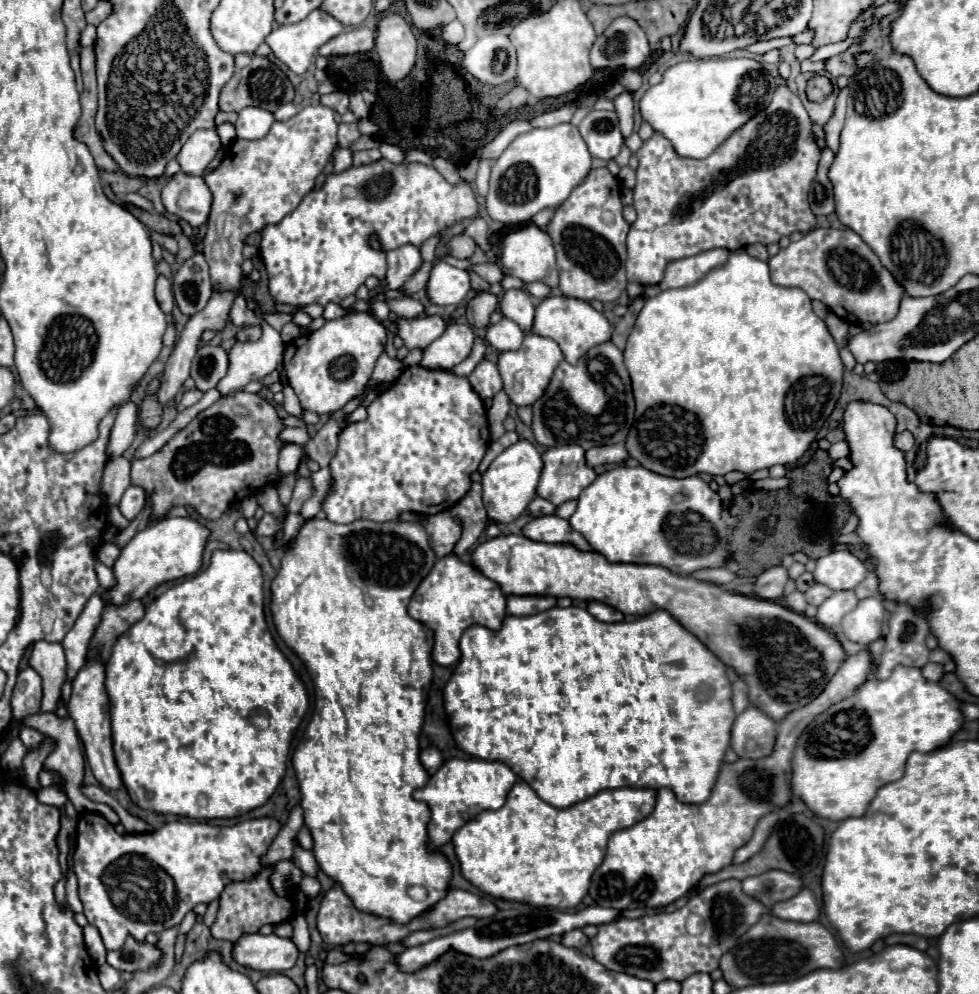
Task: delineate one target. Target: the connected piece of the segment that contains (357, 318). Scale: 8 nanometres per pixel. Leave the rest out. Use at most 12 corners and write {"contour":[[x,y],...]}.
{"contour":[[366,313],[290,343],[302,409],[342,409],[368,383],[386,327]]}

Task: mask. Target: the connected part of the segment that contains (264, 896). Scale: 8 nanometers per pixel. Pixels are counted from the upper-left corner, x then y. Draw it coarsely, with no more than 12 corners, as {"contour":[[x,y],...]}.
{"contour":[[268,867],[228,883],[210,927],[236,943],[262,925],[294,917]]}

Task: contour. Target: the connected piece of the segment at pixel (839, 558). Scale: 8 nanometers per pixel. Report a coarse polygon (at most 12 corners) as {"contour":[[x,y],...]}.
{"contour":[[848,549],[820,557],[814,579],[834,591],[862,583],[866,565]]}

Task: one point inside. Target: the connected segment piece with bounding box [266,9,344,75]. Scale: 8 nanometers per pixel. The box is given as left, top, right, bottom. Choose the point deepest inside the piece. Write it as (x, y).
(296, 45)

